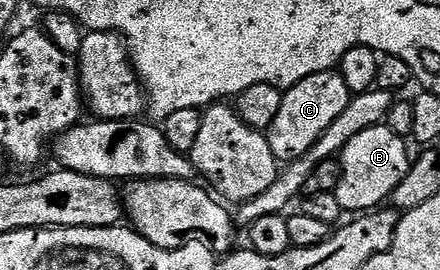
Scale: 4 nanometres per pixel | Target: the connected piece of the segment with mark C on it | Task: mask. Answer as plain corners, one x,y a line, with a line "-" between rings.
338,70
313,73
313,77
305,77
305,81
286,88
281,109
277,112
273,125
269,125
265,132
269,149
273,149
273,157
283,165
296,163
301,157
305,157
305,153
309,153
309,149
313,149
316,141
323,136
325,129
329,129
329,125
333,125
333,121
341,117
351,96
349,85
345,85
345,77

